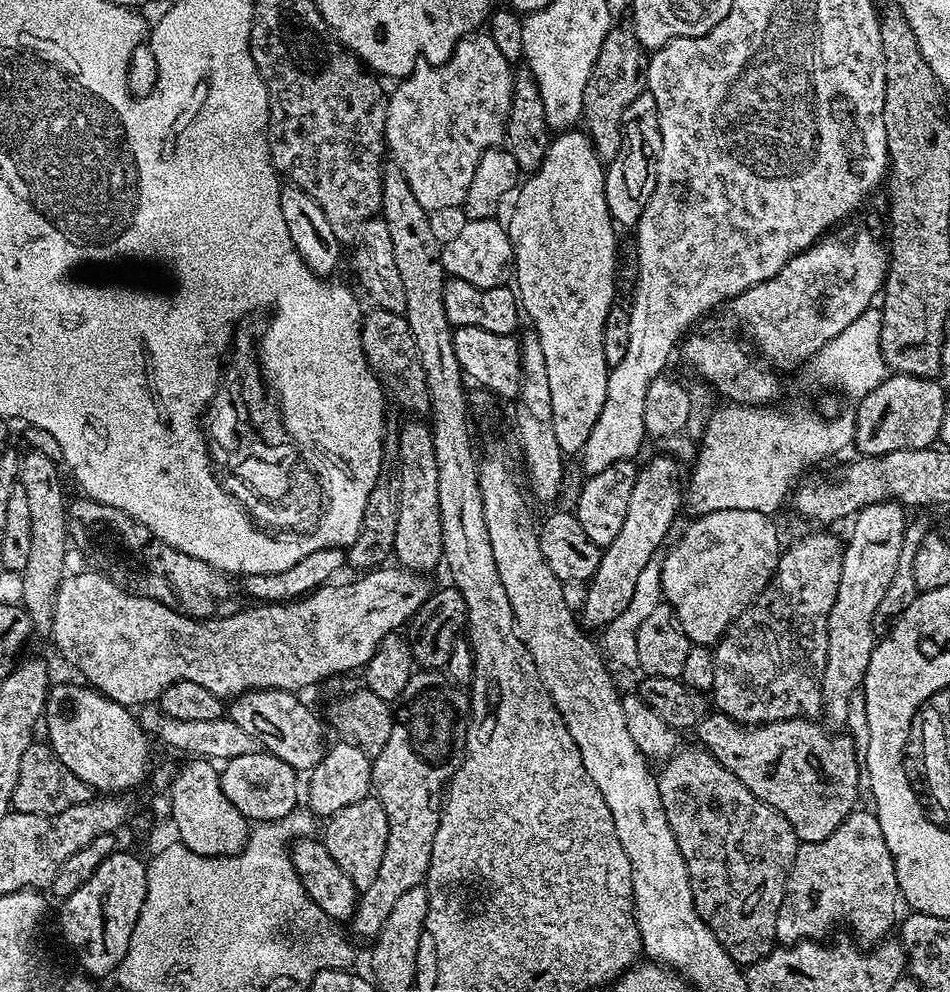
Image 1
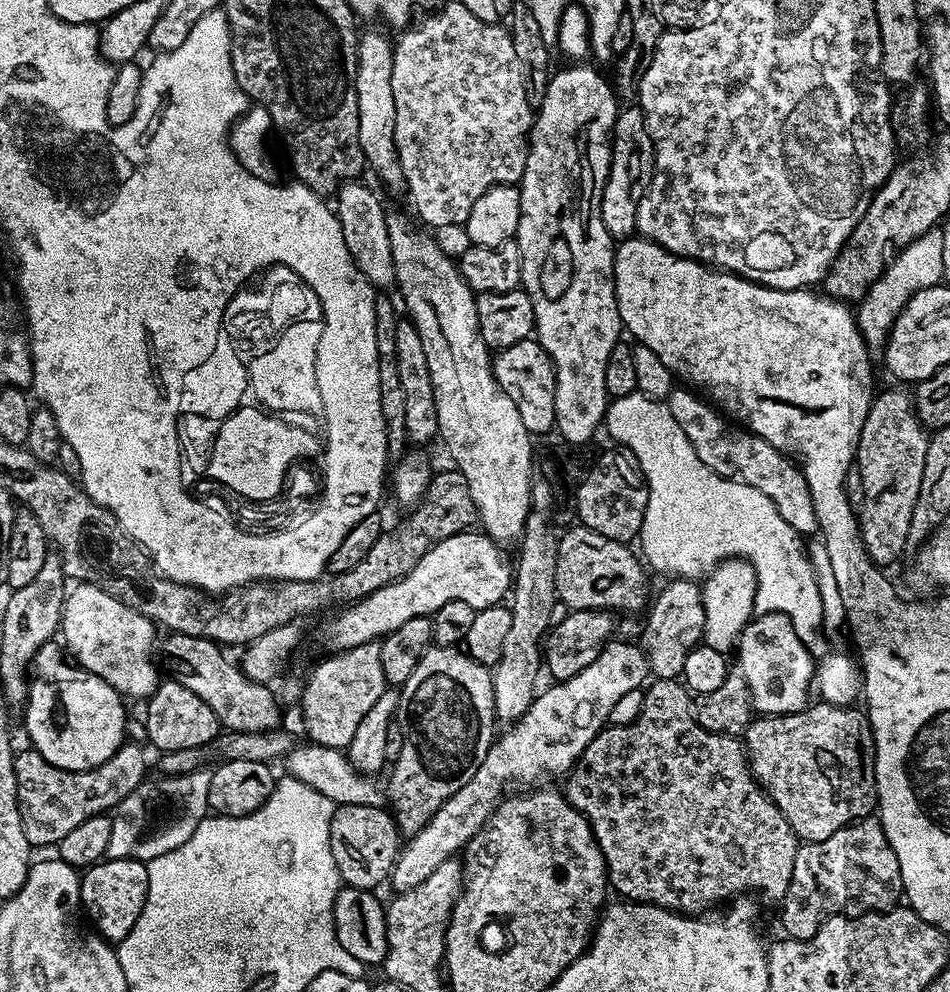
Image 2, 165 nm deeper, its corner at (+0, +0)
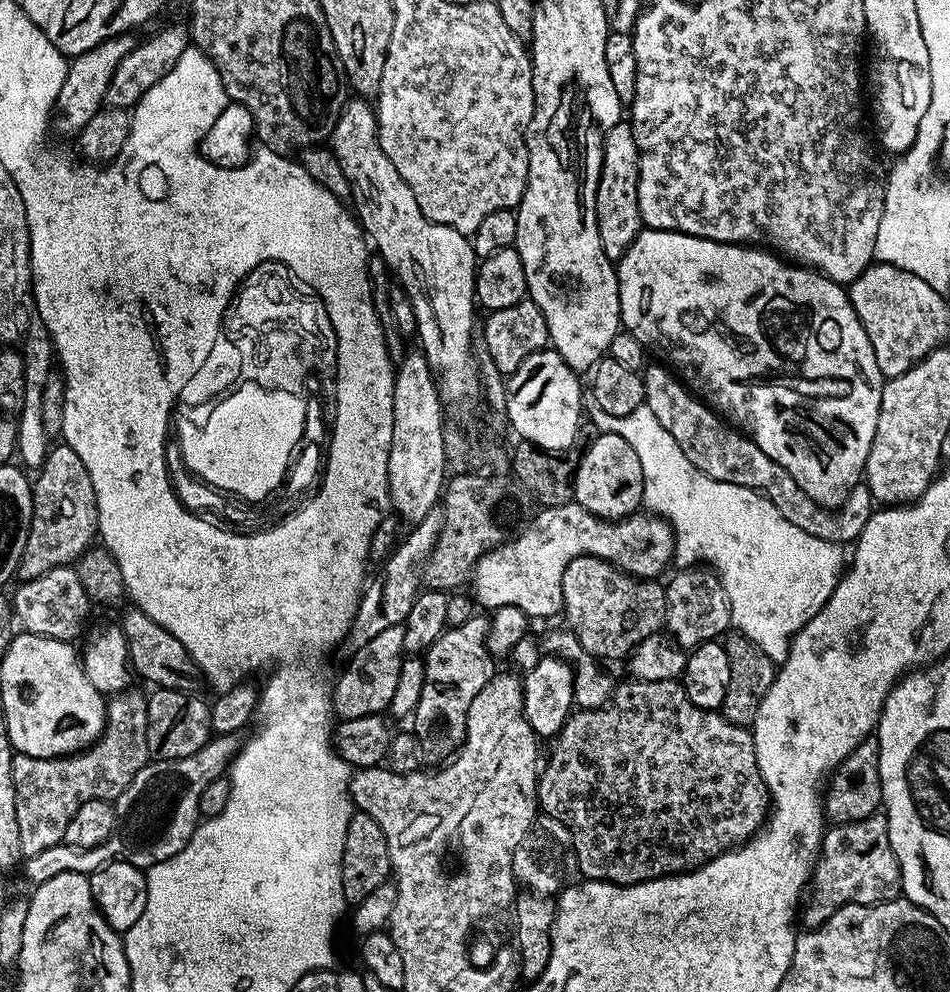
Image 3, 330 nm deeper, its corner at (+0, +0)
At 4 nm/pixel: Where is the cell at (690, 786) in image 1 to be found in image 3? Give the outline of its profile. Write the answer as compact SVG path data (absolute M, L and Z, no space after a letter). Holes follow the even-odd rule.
M625 679L625 684L617 683L614 691L607 704L603 708L586 708L583 710L573 711L568 720L564 724L560 735L555 737L554 744L556 749L552 752L552 757L548 760L548 765L543 765L542 771L538 776L538 804L542 809L543 815L552 816L558 822L564 823L572 836L571 851L576 852L576 864L580 867L580 876L585 880L609 880L611 884L641 884L647 880L656 880L659 876L675 876L681 872L692 872L695 868L701 868L706 862L710 862L716 856L721 856L723 852L730 852L734 848L752 839L757 832L764 826L765 820L768 819L770 811L770 797L768 795L768 787L762 778L762 774L758 770L758 758L756 757L756 747L752 741L752 734L748 728L743 728L737 724L732 724L723 714L716 710L707 708L699 708L694 706L694 702L690 702L690 698L686 694L683 683L680 680L667 680L666 682L646 682L645 680Z

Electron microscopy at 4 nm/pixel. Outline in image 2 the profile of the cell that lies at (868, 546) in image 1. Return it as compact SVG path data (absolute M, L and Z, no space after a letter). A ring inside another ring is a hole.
M884 392L875 397L866 414L855 463L862 482L862 506L858 509L862 542L875 564L888 566L906 552L906 534L914 502L918 502L918 486L922 486L922 466L926 462L929 433L916 417L911 395Z

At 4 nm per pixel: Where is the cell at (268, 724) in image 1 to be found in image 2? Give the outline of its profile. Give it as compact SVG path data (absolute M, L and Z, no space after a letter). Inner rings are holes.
M168 634L163 637L164 668L171 679L177 680L186 690L198 694L210 710L230 732L271 732L280 722L280 706L273 689L267 684L252 683L241 671L241 665L231 664L223 656L221 645L204 636Z

